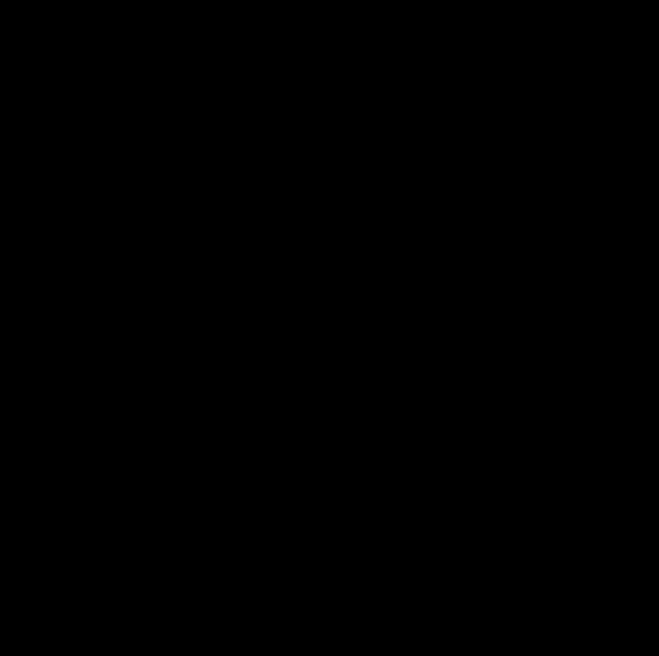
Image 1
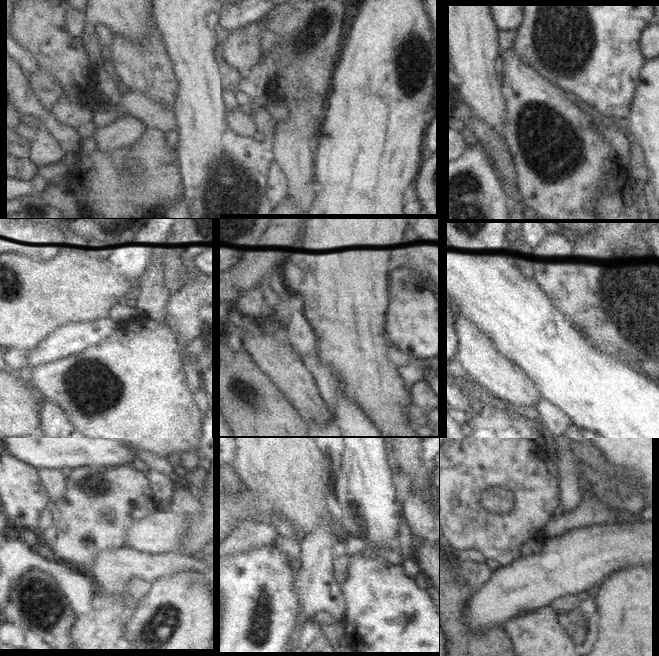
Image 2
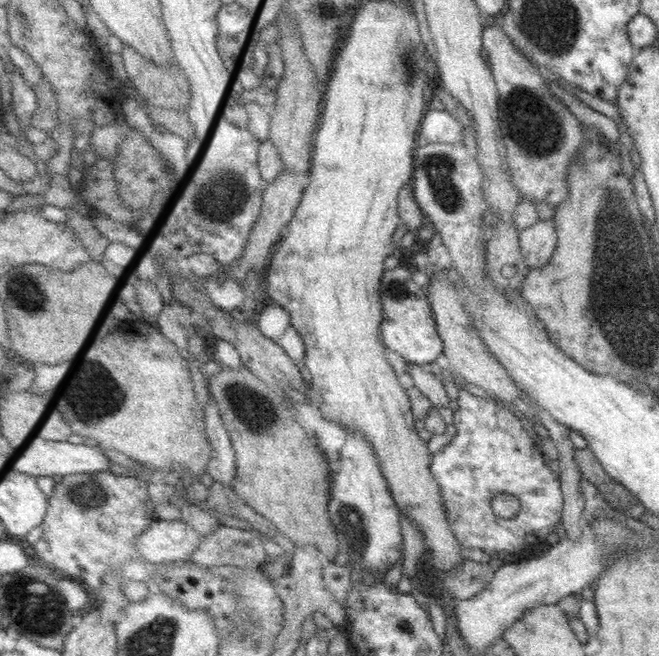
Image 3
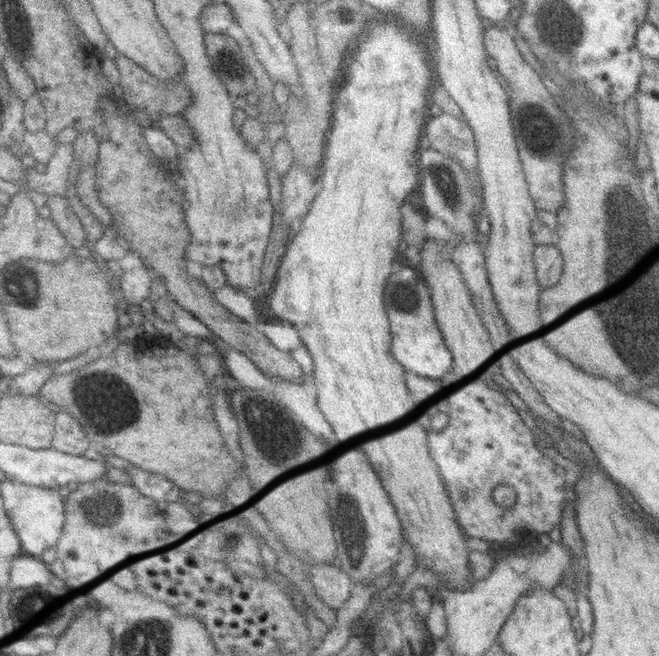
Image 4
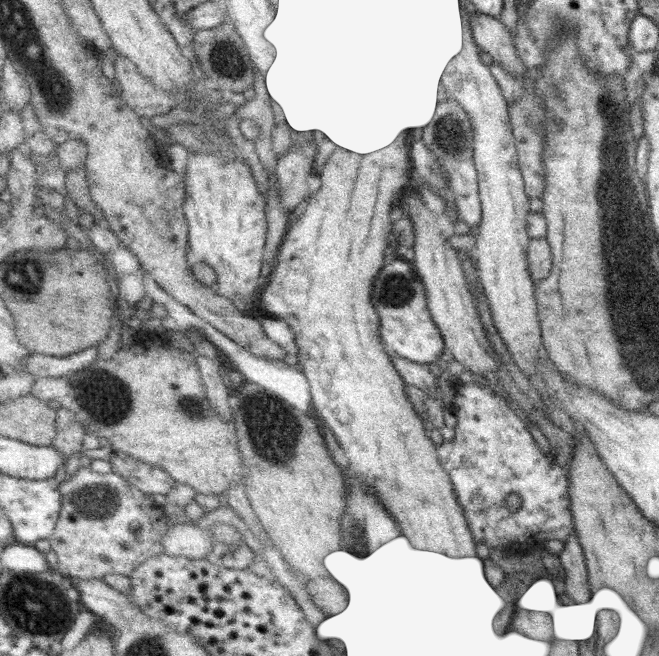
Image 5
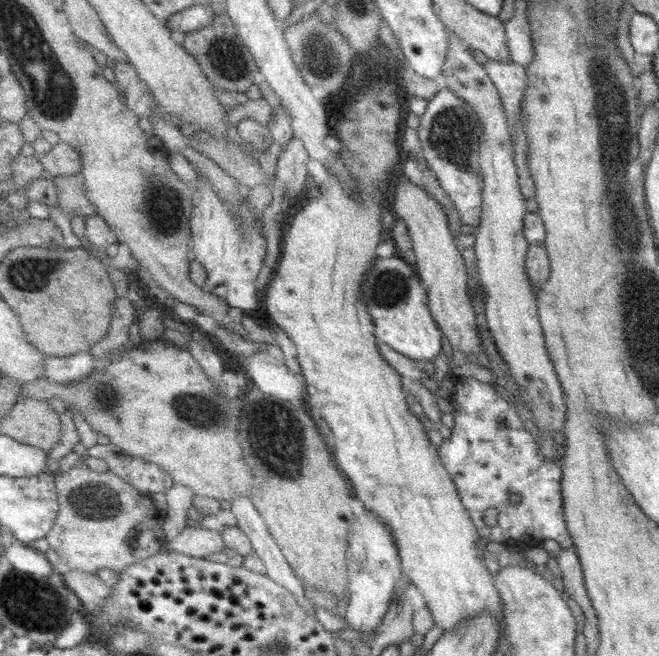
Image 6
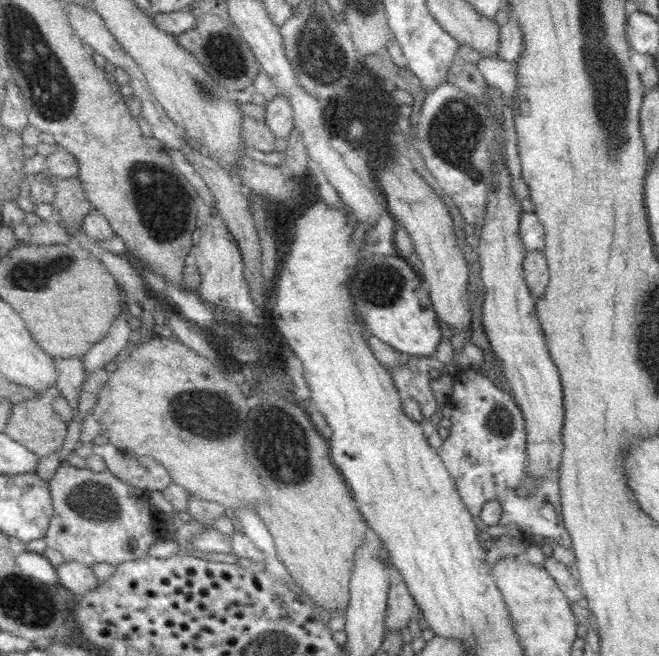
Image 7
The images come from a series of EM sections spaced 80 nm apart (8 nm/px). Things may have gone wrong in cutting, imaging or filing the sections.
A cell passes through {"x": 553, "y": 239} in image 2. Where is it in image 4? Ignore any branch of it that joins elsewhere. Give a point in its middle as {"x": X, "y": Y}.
{"x": 548, "y": 266}

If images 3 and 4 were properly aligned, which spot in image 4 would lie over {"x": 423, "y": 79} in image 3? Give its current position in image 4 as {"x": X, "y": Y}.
{"x": 431, "y": 86}

